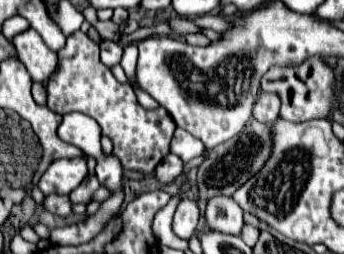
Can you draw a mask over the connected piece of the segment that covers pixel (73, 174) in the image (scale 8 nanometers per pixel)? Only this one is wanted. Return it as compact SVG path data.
M61 158L53 160L53 164L45 170L37 186L43 194L69 194L83 182L85 176L87 176L85 158Z

